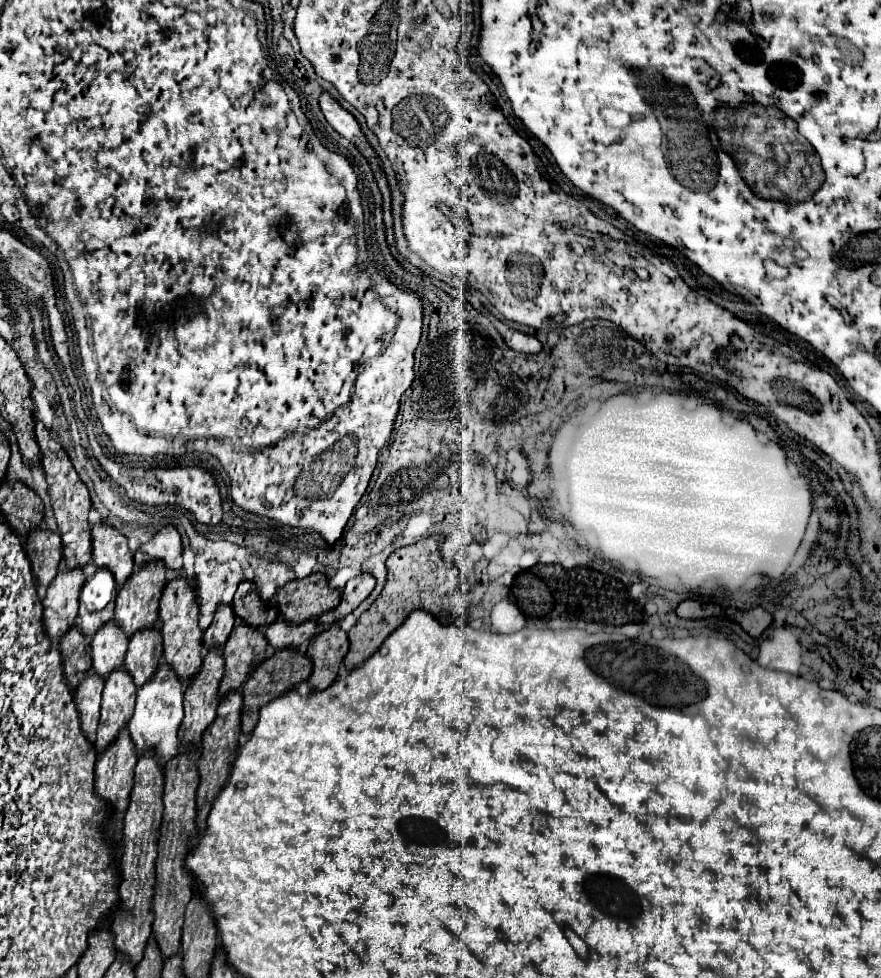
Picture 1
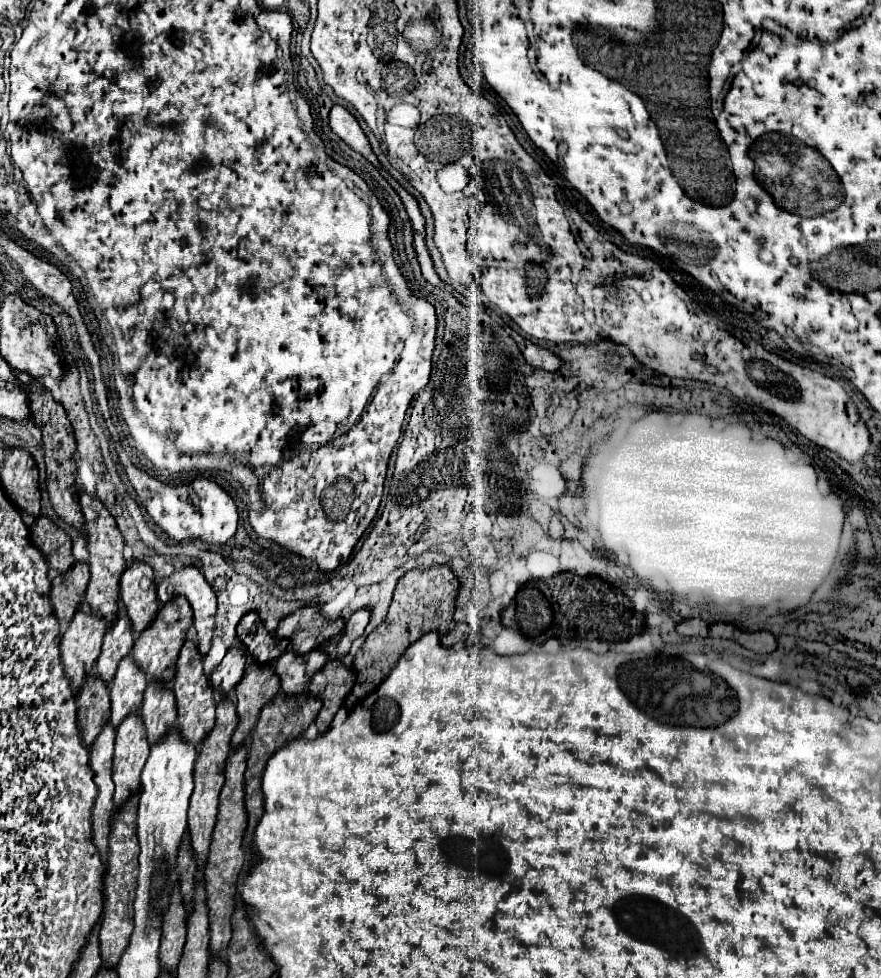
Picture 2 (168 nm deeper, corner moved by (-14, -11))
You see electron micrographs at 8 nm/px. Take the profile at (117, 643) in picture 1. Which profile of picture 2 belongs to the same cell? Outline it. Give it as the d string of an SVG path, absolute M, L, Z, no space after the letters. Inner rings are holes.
M132 657L122 659L116 677L110 683L110 701L112 701L110 723L116 729L130 713L140 713L146 685L148 679L140 671L140 667L136 667L136 661Z

